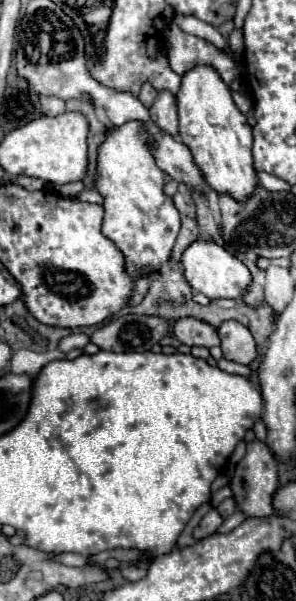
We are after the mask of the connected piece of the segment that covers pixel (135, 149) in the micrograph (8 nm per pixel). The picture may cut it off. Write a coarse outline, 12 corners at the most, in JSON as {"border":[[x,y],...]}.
{"border":[[139,125],[107,133],[103,235],[129,273],[169,259],[179,211]]}

